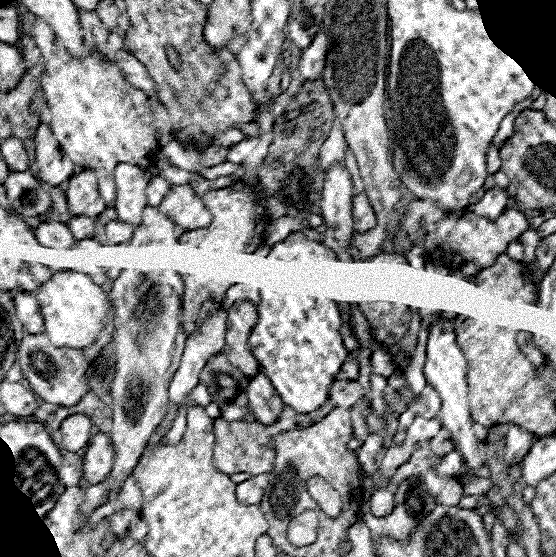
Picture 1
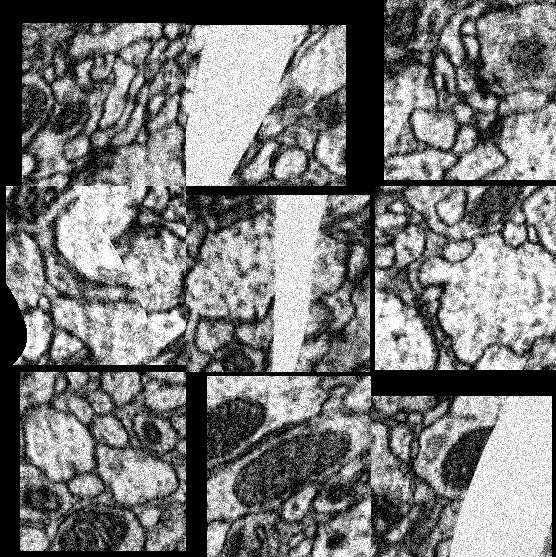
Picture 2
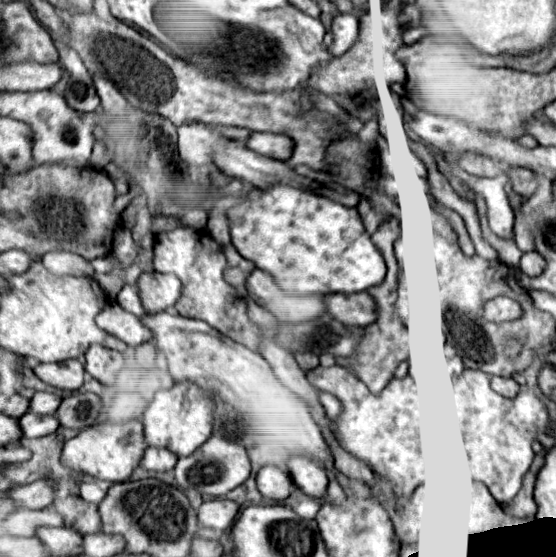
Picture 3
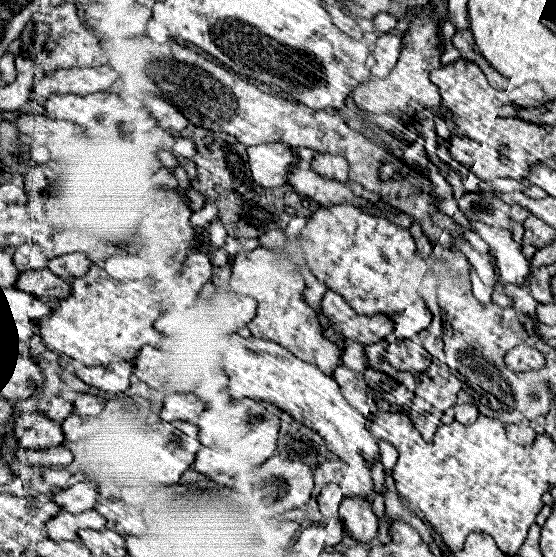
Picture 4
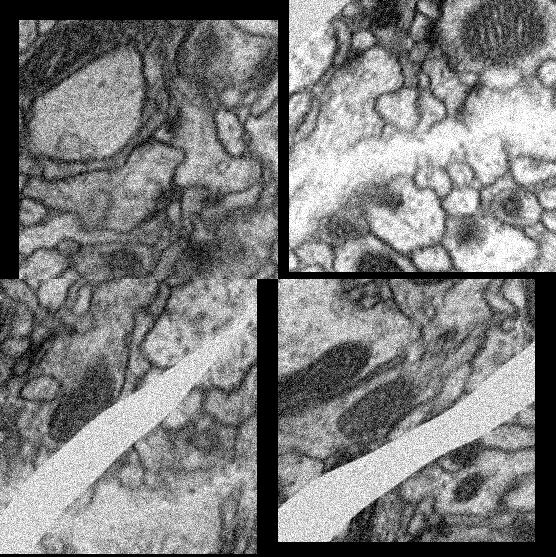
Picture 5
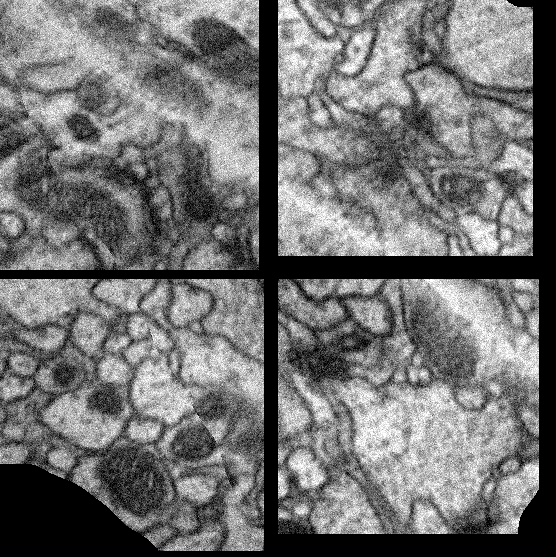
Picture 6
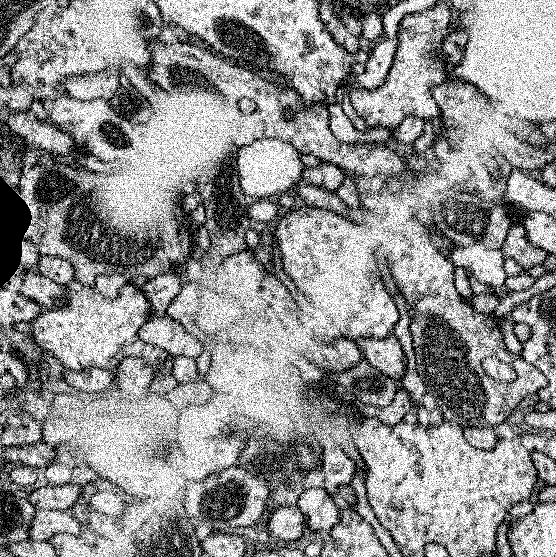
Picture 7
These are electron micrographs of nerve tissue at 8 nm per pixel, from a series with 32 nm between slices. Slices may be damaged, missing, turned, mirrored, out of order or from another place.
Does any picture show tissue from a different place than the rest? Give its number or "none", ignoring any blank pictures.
none

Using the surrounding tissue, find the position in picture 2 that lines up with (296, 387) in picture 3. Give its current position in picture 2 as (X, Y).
(195, 46)

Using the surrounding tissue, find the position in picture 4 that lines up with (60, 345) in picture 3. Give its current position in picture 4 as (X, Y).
(108, 349)

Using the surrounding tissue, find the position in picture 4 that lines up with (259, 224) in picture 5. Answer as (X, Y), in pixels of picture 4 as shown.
(359, 143)

